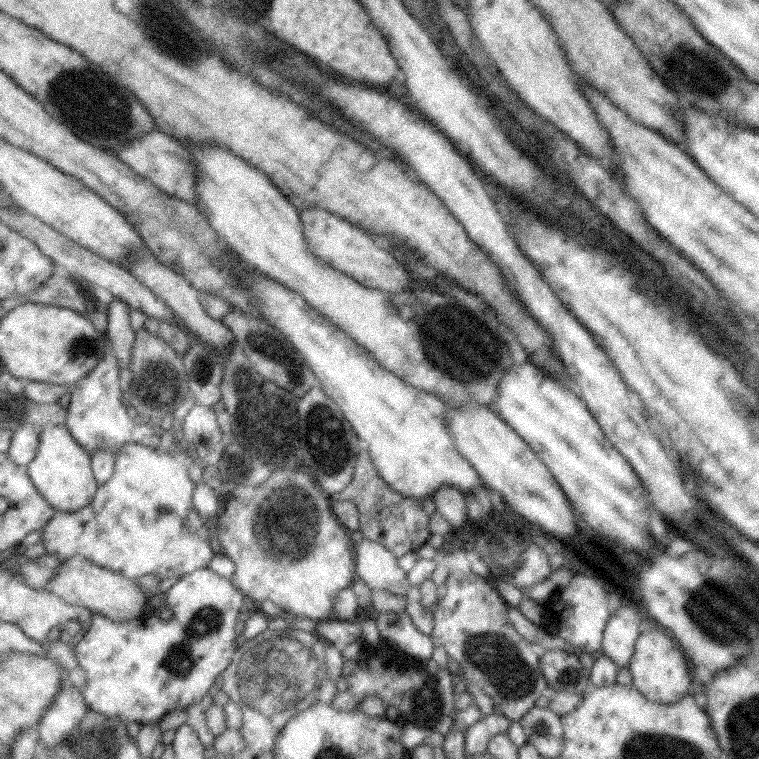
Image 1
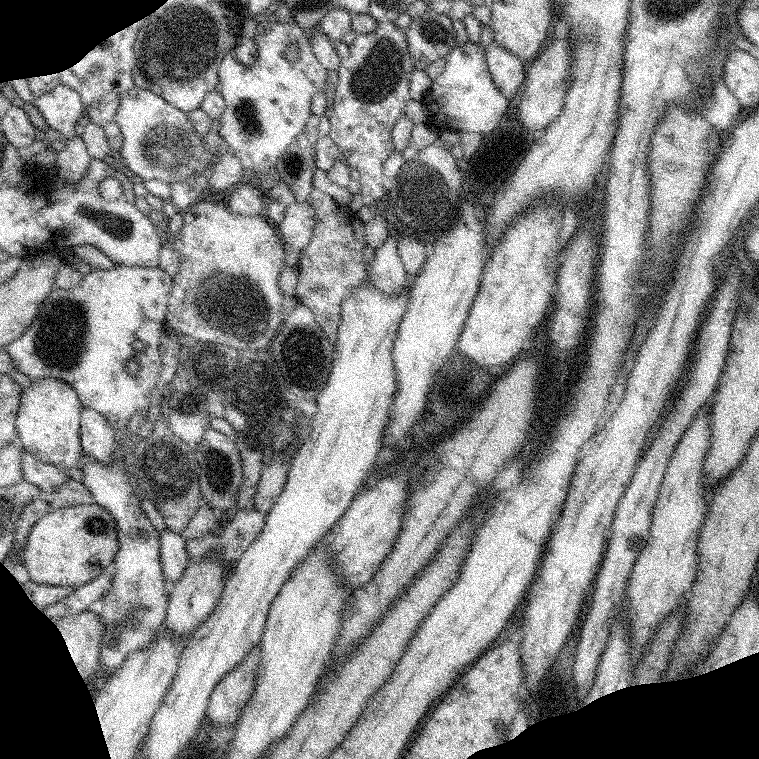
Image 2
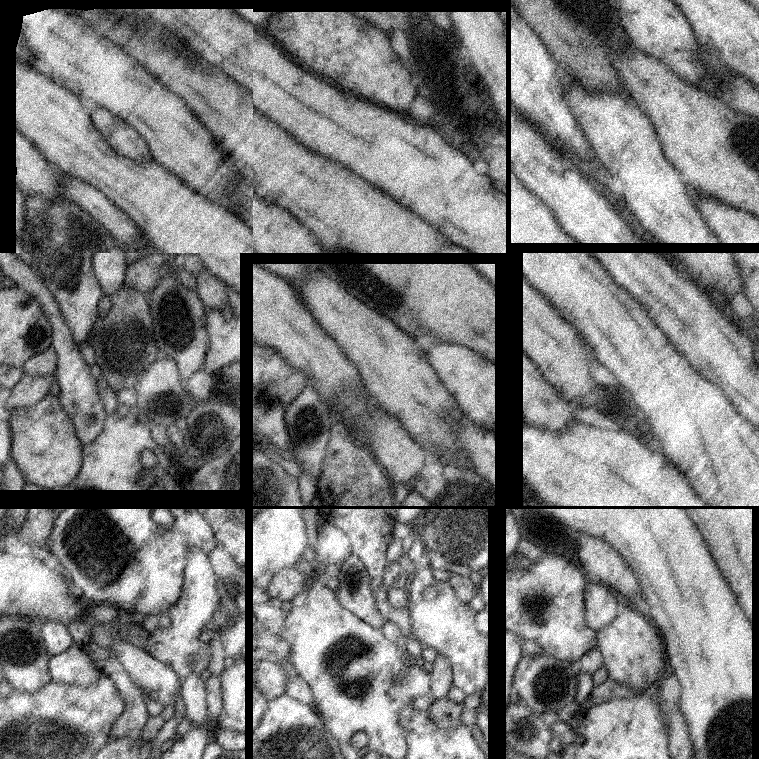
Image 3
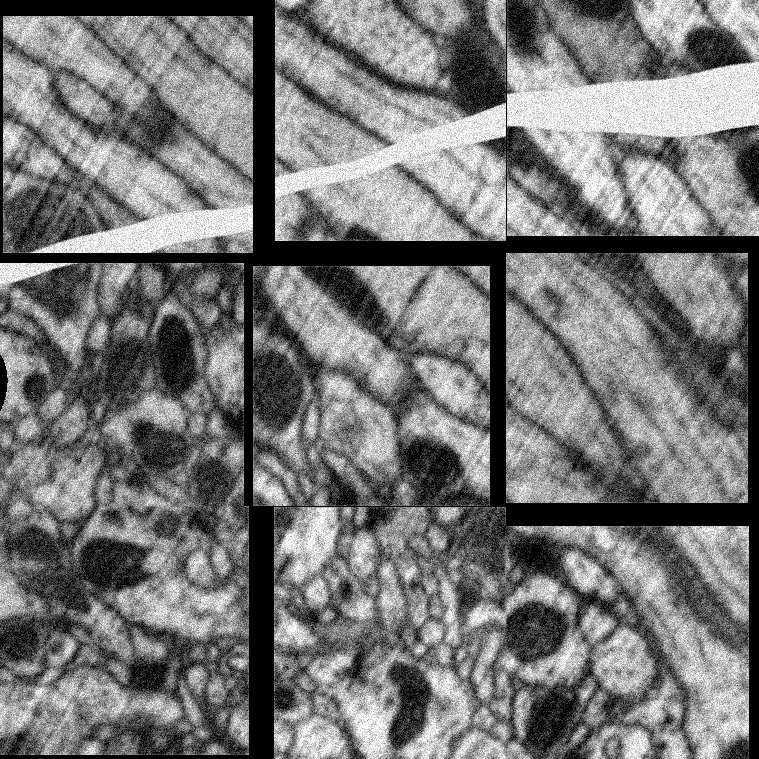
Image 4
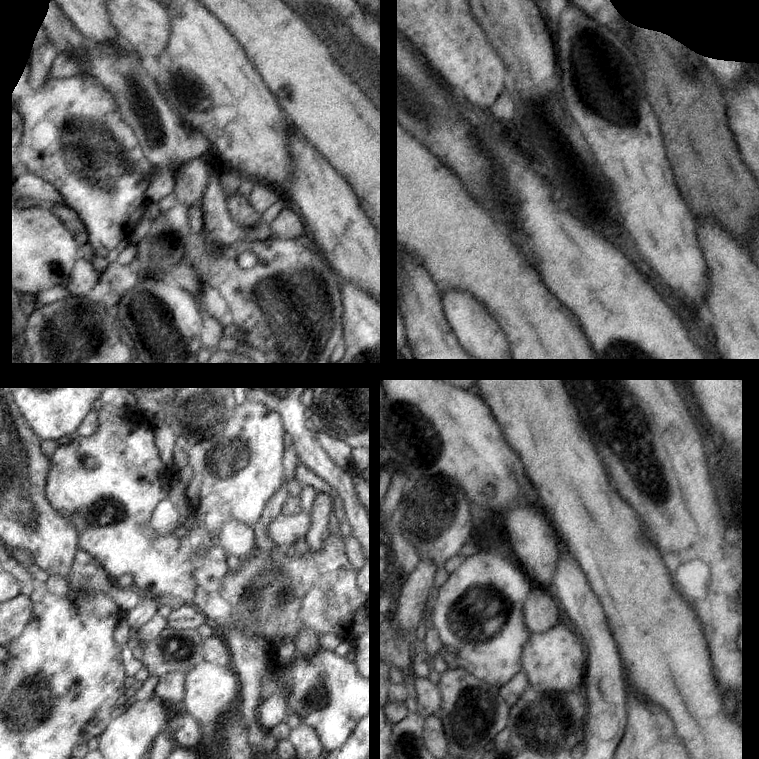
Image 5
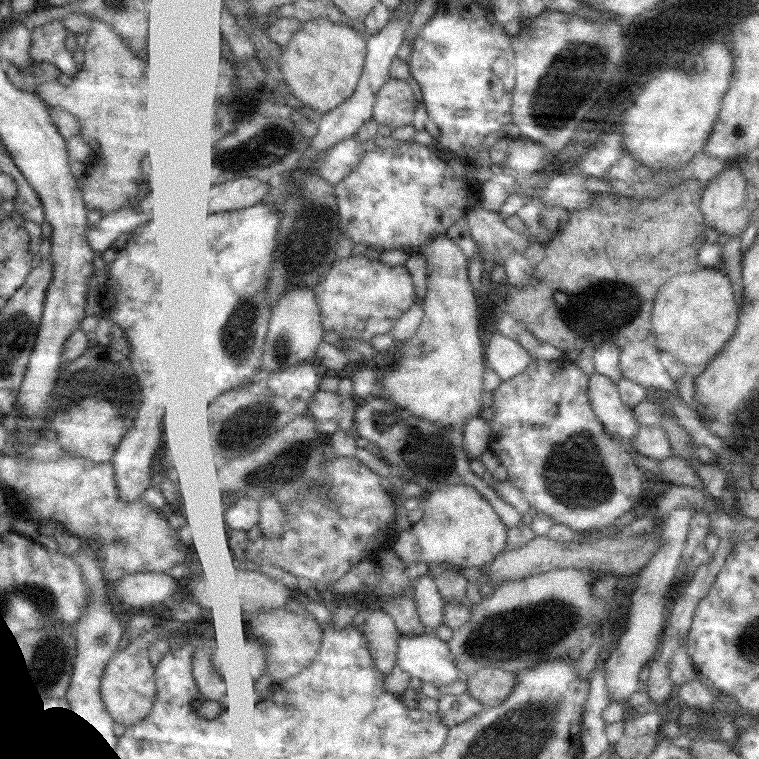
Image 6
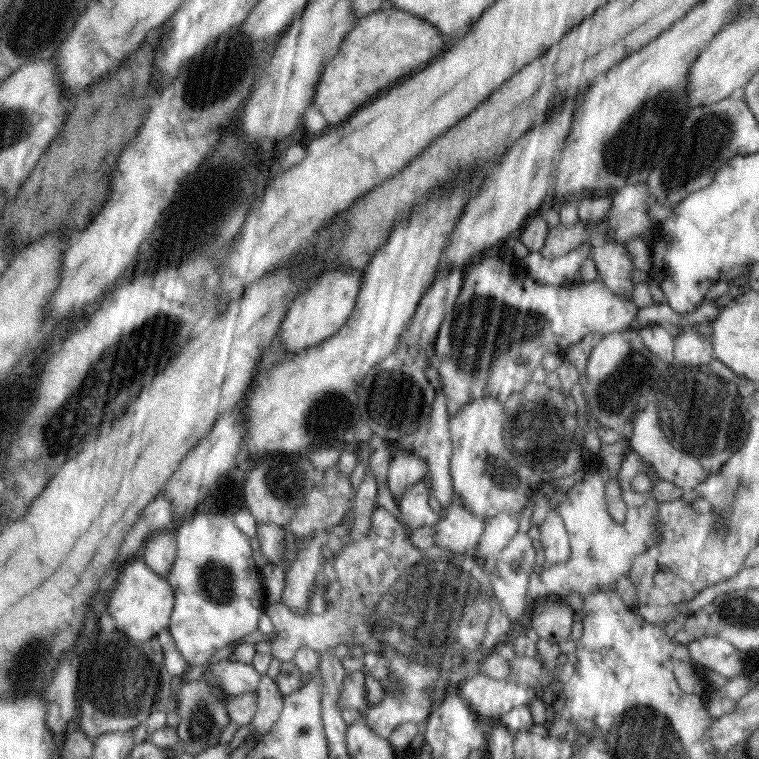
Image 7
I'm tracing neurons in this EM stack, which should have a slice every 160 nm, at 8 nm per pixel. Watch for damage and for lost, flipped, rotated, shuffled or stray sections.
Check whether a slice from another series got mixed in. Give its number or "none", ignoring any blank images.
6

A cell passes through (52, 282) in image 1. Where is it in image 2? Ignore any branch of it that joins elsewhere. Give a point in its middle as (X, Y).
(82, 597)

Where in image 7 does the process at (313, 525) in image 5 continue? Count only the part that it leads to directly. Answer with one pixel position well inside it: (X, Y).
(407, 470)

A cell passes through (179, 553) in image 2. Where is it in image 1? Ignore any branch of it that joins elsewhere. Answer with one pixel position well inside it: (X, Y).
(122, 336)

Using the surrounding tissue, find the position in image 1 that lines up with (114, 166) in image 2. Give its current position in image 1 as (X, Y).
(216, 678)

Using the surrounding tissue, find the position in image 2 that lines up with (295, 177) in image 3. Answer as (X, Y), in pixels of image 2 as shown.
(383, 610)

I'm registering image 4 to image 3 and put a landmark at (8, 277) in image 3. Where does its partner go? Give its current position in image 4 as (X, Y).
(14, 321)

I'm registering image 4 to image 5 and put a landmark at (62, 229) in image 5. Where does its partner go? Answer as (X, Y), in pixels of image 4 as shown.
(24, 341)

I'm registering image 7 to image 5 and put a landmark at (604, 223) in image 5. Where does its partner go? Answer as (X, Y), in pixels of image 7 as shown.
(201, 207)

